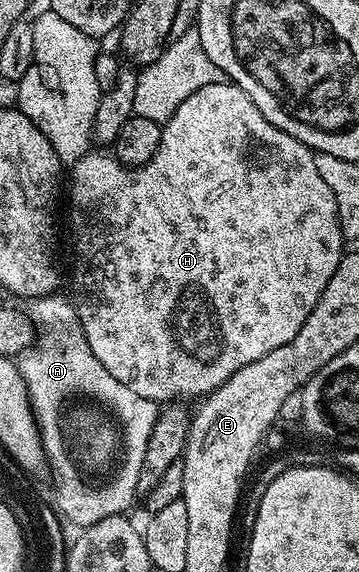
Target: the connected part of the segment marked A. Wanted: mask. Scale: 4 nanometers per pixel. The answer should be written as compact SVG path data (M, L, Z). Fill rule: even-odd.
M59 292L46 294L44 298L30 303L29 317L38 331L37 344L18 355L17 365L31 397L35 420L39 423L46 465L51 465L51 474L55 477L53 506L67 522L76 522L76 527L82 528L97 524L97 520L105 520L105 516L127 514L135 498L140 497L137 480L141 476L141 464L145 464L145 448L149 448L149 436L153 436L153 424L159 419L161 406L158 402L137 396L137 392L121 384L121 380L117 380L106 370L105 364L93 356L70 297L63 295L62 298L61 295ZM74 394L96 398L101 405L108 406L123 429L123 463L116 468L111 482L104 486L86 486L79 479L78 468L71 466L71 458L67 455L67 442L59 427L59 409L63 401Z

